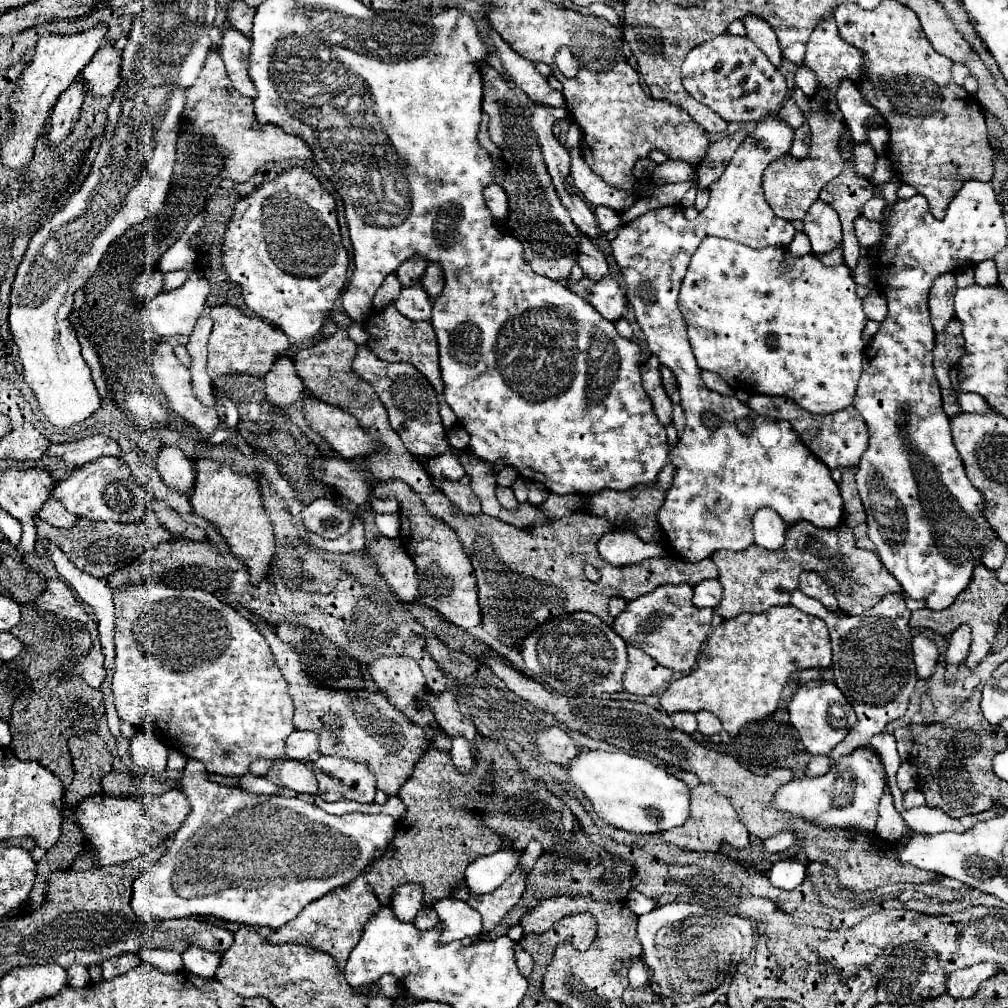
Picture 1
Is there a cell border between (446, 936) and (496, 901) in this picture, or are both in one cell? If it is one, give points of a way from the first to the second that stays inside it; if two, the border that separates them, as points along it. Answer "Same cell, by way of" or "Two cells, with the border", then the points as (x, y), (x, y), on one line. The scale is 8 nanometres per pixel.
Two cells, with the border (451, 896), (454, 899), (469, 903), (476, 911), (480, 912), (480, 915), (482, 915), (482, 930), (479, 937)

